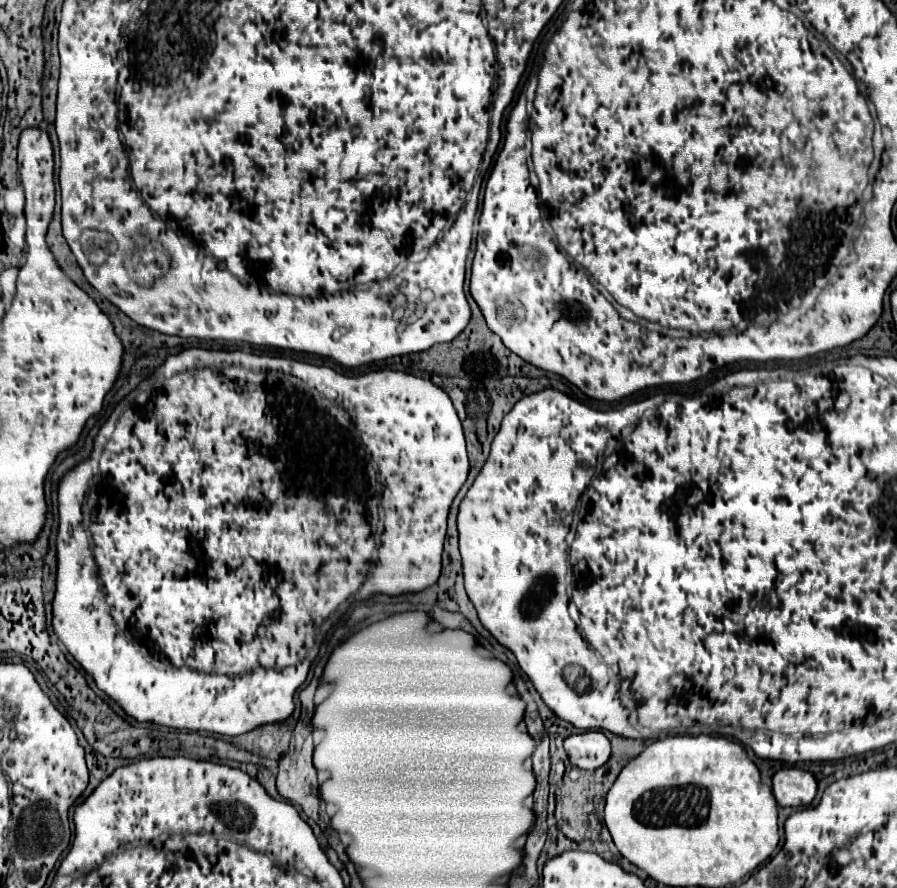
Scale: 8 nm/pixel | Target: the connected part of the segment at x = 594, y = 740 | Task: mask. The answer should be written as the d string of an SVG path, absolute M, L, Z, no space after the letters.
M586 730L564 740L570 762L584 770L594 770L610 758L610 740L600 730Z

